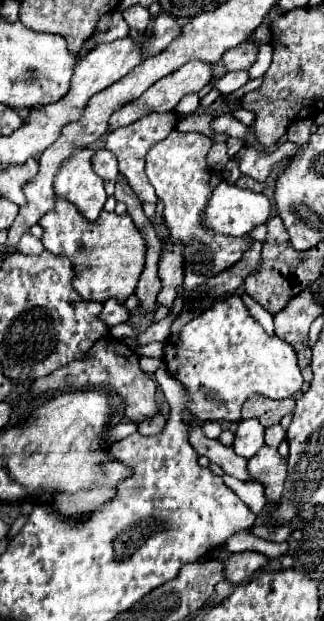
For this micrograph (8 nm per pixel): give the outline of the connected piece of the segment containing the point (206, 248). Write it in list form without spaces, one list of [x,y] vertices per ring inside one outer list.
[[[172,130],[164,140],[154,144],[146,154],[146,176],[150,184],[156,188],[158,198],[164,202],[166,228],[170,230],[170,236],[174,240],[182,240],[186,244],[186,252],[184,252],[186,292],[194,290],[202,282],[208,282],[210,276],[216,276],[228,266],[236,264],[242,258],[242,252],[248,248],[248,238],[208,234],[200,224],[194,224],[194,220],[200,220],[202,214],[200,206],[206,206],[208,194],[212,194],[212,188],[208,186],[210,172],[206,170],[206,154],[210,146],[212,146],[210,138],[200,132]]]

